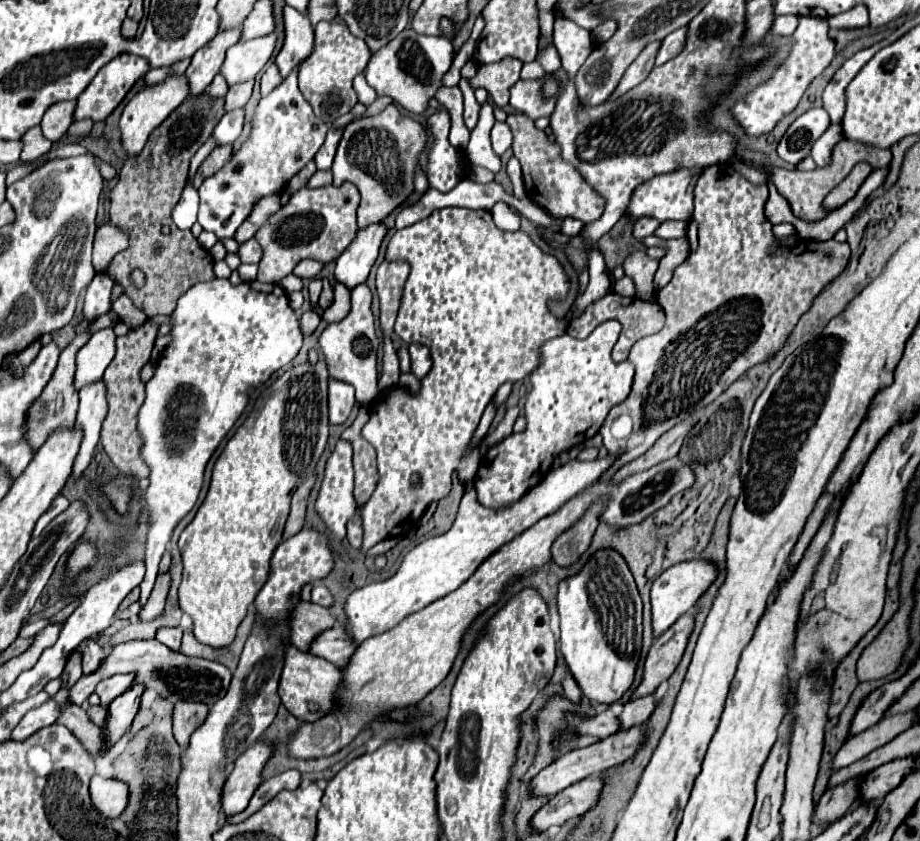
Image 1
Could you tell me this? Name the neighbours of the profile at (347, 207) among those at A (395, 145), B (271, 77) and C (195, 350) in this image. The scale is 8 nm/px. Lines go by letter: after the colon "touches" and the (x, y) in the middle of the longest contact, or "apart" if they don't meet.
A: touches (359, 195)
B: apart
C: touches (265, 283)

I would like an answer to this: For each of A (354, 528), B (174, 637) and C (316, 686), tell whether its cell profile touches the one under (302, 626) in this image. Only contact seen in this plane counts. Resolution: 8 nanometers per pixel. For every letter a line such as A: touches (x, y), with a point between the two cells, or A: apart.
A: apart
B: apart
C: touches (299, 649)

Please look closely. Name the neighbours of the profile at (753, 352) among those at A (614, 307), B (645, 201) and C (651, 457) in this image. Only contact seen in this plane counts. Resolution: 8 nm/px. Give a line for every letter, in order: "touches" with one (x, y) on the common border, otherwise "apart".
A: touches (647, 335)
B: touches (693, 195)
C: touches (650, 447)

